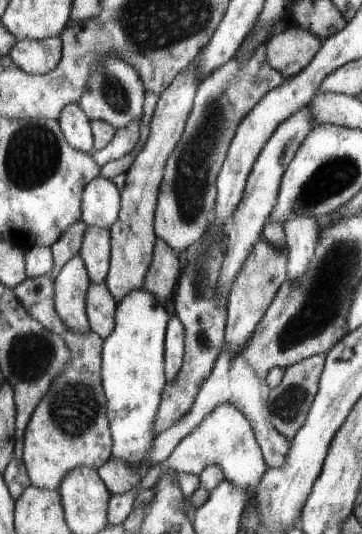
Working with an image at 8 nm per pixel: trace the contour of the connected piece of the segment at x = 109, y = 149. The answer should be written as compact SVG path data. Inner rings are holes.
M131 122L125 128L119 128L115 131L113 140L103 150L93 150L92 156L95 162L102 167L108 162L123 158L134 150L135 144L139 141L140 122Z

